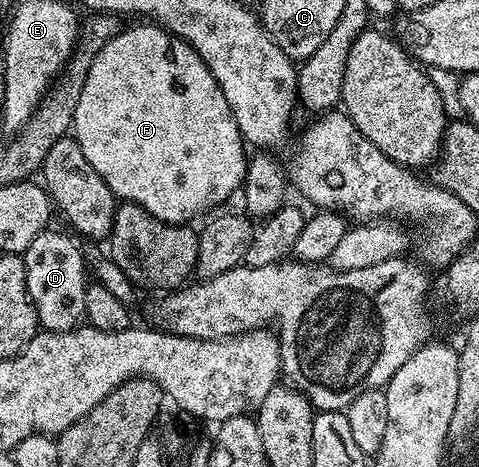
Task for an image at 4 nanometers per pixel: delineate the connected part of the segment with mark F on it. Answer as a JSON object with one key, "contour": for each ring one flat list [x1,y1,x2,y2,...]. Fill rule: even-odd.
{"contour":[[155,23,142,24,144,25,136,25,133,29,125,28,117,37,111,37,106,47,102,47,102,51,98,51,86,75,86,87,82,87,82,95,78,95,78,107,74,111,72,129,78,147,82,147,82,155,86,155,90,167,94,167,98,175,102,175,110,191,115,193,121,202,133,201,135,205,150,211,150,215,171,225,192,223,199,213,211,214,216,211,211,209,218,208,235,189,237,192,243,186,250,157,249,154,244,154,244,149,246,150,244,136,240,134,238,123,230,111,230,103,226,103,226,95,222,95,222,87,218,87,210,67,206,67,204,60,180,37,173,37,171,33]]}

